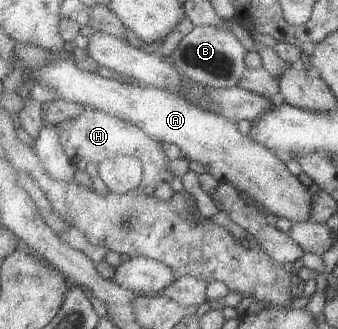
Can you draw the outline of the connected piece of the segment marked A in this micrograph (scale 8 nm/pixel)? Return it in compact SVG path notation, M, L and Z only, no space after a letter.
M70 58L49 62L45 68L25 68L25 74L33 74L37 82L45 82L45 86L57 90L67 103L77 102L91 109L111 112L137 123L156 139L177 144L181 156L207 166L208 172L218 182L230 182L239 192L251 196L271 214L288 218L293 223L309 221L313 198L310 190L287 169L284 158L251 140L249 135L241 134L238 123L227 120L225 116L191 104L169 90L125 84L120 80L99 76L91 72L91 68L79 66Z

